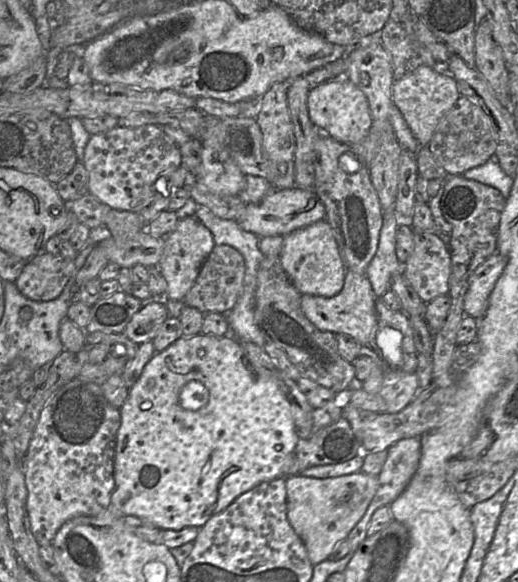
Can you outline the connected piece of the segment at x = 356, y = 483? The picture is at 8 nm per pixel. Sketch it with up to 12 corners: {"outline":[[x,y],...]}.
{"outline":[[289,475],[287,519],[313,565],[365,514],[378,476]]}

